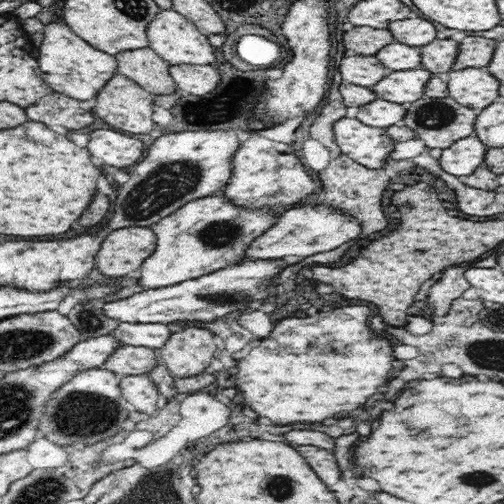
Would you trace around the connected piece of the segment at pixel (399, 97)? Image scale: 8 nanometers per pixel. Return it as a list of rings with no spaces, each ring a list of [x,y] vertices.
[[[426,69],[391,71],[370,88],[378,98],[399,105],[414,102],[425,95],[425,86],[431,72]]]

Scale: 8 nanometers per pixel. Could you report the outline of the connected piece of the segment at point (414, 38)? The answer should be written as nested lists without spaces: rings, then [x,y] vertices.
[[[418,16],[392,21],[388,29],[394,35],[395,42],[411,47],[424,46],[436,38],[433,22]]]

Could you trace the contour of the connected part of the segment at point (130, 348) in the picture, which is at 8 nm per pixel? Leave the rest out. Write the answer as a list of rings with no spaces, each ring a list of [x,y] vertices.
[[[122,345],[106,360],[102,368],[120,376],[148,374],[158,366],[154,349],[137,345]]]

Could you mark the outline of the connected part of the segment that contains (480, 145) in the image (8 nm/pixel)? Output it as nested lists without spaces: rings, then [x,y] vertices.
[[[470,135],[443,148],[439,163],[448,174],[468,176],[476,168],[483,166],[486,151],[487,146],[476,135]]]

